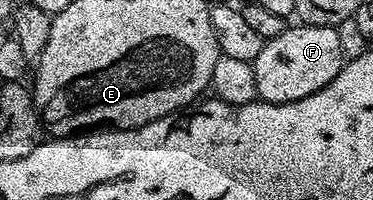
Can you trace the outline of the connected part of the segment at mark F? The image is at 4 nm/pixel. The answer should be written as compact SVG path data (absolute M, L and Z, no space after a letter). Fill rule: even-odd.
M293 24L279 36L268 39L253 63L257 96L263 102L294 102L319 92L341 71L343 55L337 28Z

